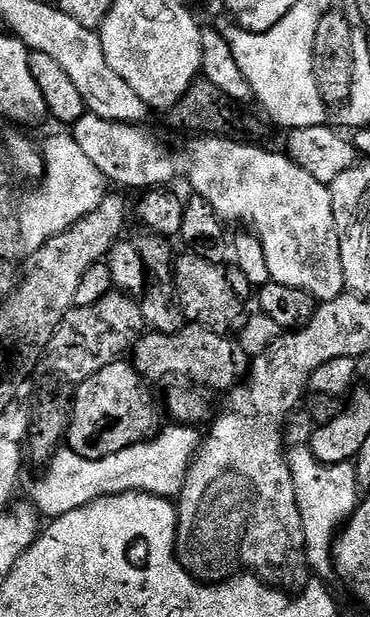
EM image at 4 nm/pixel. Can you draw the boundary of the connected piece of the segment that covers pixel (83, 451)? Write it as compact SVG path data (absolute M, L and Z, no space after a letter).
M128 360L106 364L98 372L94 372L94 376L79 383L75 387L76 394L71 395L72 415L68 425L67 449L83 458L98 460L114 456L114 452L122 452L122 448L130 448L153 437L161 429L162 421L160 422L160 410L156 407L156 402L152 399L152 390L148 386L151 385Z

